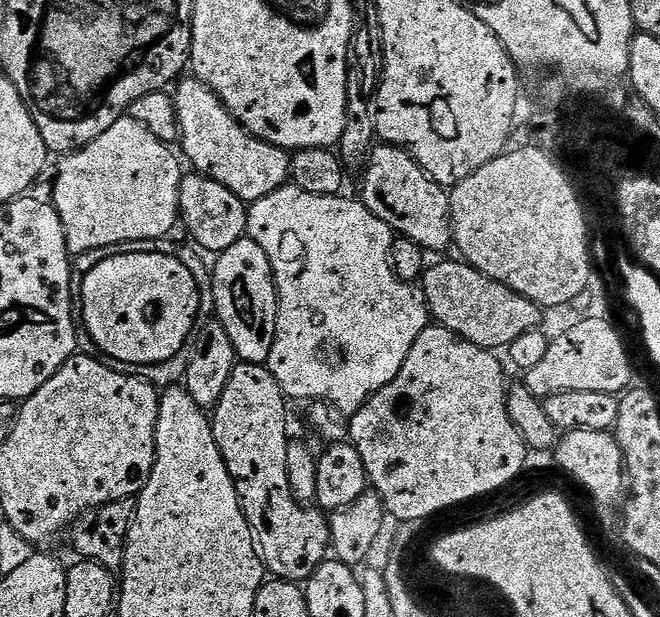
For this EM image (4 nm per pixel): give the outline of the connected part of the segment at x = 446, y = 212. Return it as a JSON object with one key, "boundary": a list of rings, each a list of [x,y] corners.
{"boundary":[[[387,142],[377,143],[366,160],[363,174],[362,203],[378,218],[382,218],[382,222],[386,222],[393,233],[405,240],[412,240],[429,253],[444,254],[447,248],[453,247],[449,193],[420,169],[409,152]]]}

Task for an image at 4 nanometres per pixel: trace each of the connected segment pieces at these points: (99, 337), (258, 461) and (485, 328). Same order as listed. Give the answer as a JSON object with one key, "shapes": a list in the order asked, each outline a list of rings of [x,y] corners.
{"shapes":[[[[149,250],[142,253],[119,254],[98,262],[84,274],[82,286],[82,327],[89,332],[101,353],[112,360],[131,364],[161,364],[181,355],[188,335],[197,327],[196,315],[200,312],[200,284],[196,276],[176,256]]],[[[240,362],[230,374],[230,382],[226,382],[226,390],[216,403],[210,419],[214,442],[218,442],[218,450],[230,470],[230,478],[236,487],[244,516],[256,538],[265,569],[273,577],[281,580],[307,582],[316,567],[329,559],[332,530],[329,517],[323,511],[299,504],[292,496],[286,474],[286,454],[290,437],[288,437],[288,412],[284,409],[284,404],[286,405],[284,391],[278,386],[274,374],[270,374],[265,365]]],[[[448,258],[437,259],[440,260],[437,264],[429,263],[422,275],[428,310],[439,327],[449,328],[472,345],[488,351],[505,349],[514,338],[526,334],[526,330],[541,327],[542,309],[531,298],[491,280],[467,262],[444,259]]]]}

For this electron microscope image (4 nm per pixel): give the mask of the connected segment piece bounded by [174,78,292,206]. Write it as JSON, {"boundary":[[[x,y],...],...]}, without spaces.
{"boundary":[[[184,78],[175,85],[176,121],[180,127],[179,147],[184,147],[183,159],[193,164],[195,171],[201,176],[209,176],[214,182],[226,186],[236,197],[251,206],[255,200],[266,198],[266,194],[274,194],[274,190],[283,188],[289,183],[292,171],[292,158],[283,148],[274,146],[265,140],[259,140],[250,134],[226,110],[226,106],[218,98],[216,92],[210,90],[202,81],[195,78]]]}

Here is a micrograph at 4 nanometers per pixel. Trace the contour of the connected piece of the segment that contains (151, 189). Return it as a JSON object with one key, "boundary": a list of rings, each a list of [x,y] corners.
{"boundary":[[[125,114],[121,116],[118,122],[114,122],[114,126],[110,126],[110,130],[106,130],[106,134],[98,134],[98,138],[94,138],[94,142],[90,142],[86,147],[65,155],[61,159],[64,161],[61,162],[60,169],[56,172],[56,189],[53,190],[52,196],[50,195],[50,200],[56,212],[62,218],[68,251],[73,257],[84,255],[88,251],[99,250],[102,247],[114,246],[115,243],[134,242],[135,240],[155,242],[155,240],[162,239],[175,224],[178,224],[182,171],[180,172],[181,161],[178,159],[178,156],[178,161],[176,161],[176,156],[172,151],[173,149],[165,144],[164,141],[158,139],[154,134],[150,134],[150,130],[146,130],[146,126],[142,126],[142,122],[138,122],[132,119],[131,115]]]}

